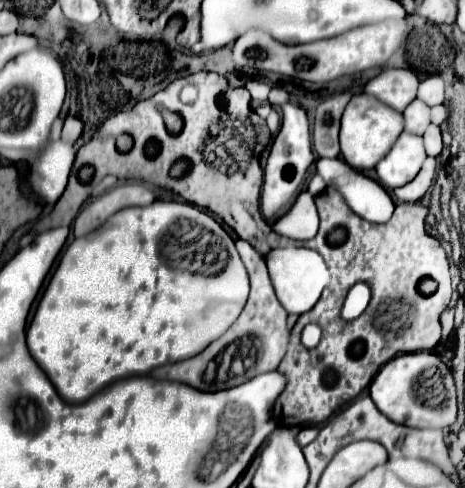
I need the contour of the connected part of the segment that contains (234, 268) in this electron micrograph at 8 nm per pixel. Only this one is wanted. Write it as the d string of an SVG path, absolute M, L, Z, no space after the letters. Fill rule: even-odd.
M155 200L143 208L123 208L113 214L101 228L93 230L89 236L75 238L63 252L55 274L45 288L31 326L27 330L27 348L41 370L49 376L59 396L65 402L85 402L107 384L147 374L149 370L179 362L201 354L211 342L219 340L223 332L231 328L235 318L243 312L249 296L249 274L243 266L239 252L235 250L233 238L215 222L207 212L199 210L187 202L163 202ZM179 218L191 218L199 222L213 234L225 240L229 252L229 264L223 272L215 276L187 274L179 268L169 268L159 258L159 238L167 228Z

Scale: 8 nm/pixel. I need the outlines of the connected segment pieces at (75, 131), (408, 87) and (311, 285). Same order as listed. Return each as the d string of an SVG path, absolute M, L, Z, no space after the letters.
M67 118L65 120L65 126L63 126L63 134L61 138L67 140L67 142L75 142L79 136L81 136L81 130L83 130L83 122L79 118Z
M383 70L379 76L369 80L363 88L365 94L371 94L379 98L383 104L391 106L393 110L403 112L405 106L415 98L417 94L417 76L411 70Z
M293 246L275 248L265 256L265 262L267 262L267 268L269 268L269 276L271 276L277 300L281 302L281 306L289 314L301 316L317 304L323 288L327 286L329 270L327 270L327 264L323 262L323 258L315 250L293 248Z

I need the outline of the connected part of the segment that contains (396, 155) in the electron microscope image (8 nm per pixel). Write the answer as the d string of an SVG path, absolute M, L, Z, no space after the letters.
M403 132L389 154L375 166L379 184L387 190L393 190L411 182L417 176L425 158L427 154L421 136Z

